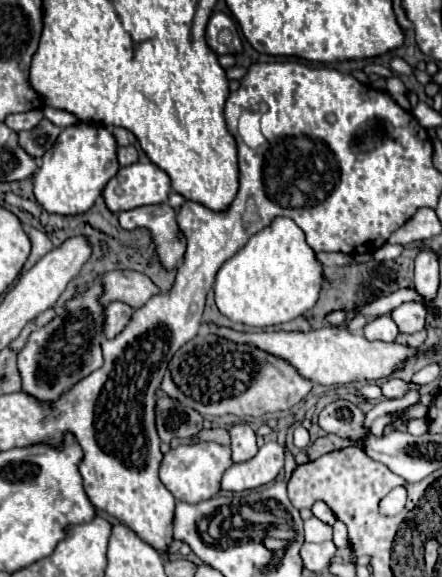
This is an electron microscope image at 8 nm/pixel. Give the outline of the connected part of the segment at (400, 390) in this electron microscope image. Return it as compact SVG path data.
M389 378L389 380L385 380L385 382L381 384L381 388L383 388L383 394L385 394L387 398L401 398L401 396L405 396L409 390L419 390L421 386L419 386L419 384L413 384L413 382L405 382L405 380L401 380L401 378Z

